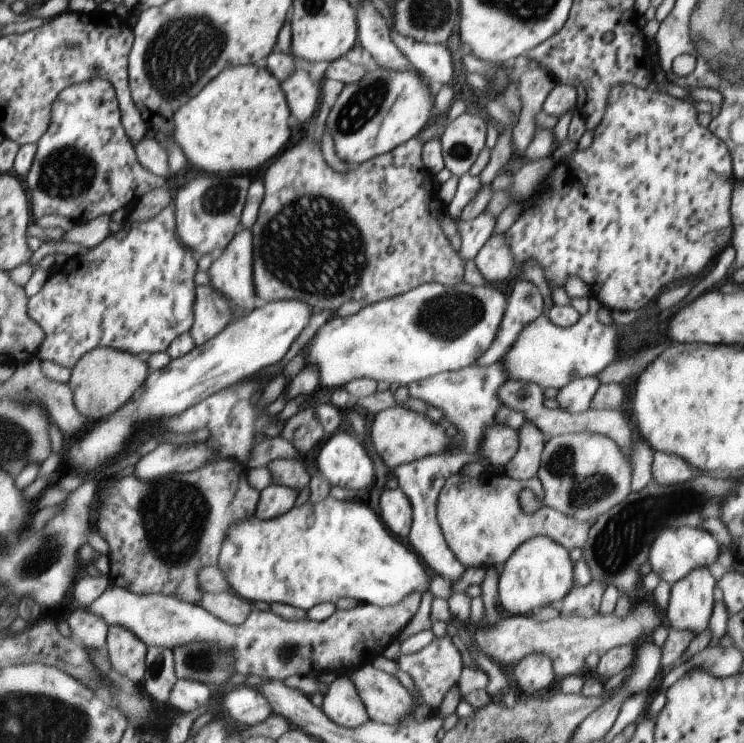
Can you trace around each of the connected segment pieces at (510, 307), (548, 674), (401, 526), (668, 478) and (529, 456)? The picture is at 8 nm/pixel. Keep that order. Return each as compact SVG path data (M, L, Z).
M516 282L507 298L503 318L495 332L489 348L473 362L473 366L489 366L509 351L511 344L517 340L519 332L531 320L535 320L545 312L543 298L537 287L531 282Z
M539 652L528 654L513 665L513 678L523 694L531 696L534 692L545 690L553 680L552 662Z
M384 489L379 497L379 514L385 521L385 526L393 531L395 538L407 538L411 532L412 503L405 494L395 489Z
M653 451L651 476L659 485L684 483L691 478L689 466L674 454Z
M524 421L517 428L517 444L517 452L505 465L504 474L515 480L527 480L536 476L544 435L533 423Z

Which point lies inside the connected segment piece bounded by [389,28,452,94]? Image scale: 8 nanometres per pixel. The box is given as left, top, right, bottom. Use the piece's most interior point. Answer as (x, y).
(432, 61)

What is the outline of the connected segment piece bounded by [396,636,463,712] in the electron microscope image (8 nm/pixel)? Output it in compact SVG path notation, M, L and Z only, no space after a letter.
M448 636L434 637L434 639L415 654L401 654L396 663L398 670L407 672L413 681L414 688L417 690L417 696L412 698L413 709L421 704L427 704L431 712L441 704L443 696L449 692L449 688L457 685L460 680L461 668L463 668L462 653L455 648Z

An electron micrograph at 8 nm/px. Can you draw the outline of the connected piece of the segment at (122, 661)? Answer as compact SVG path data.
M110 626L107 649L110 664L118 674L134 683L141 682L147 672L148 645L125 626Z

